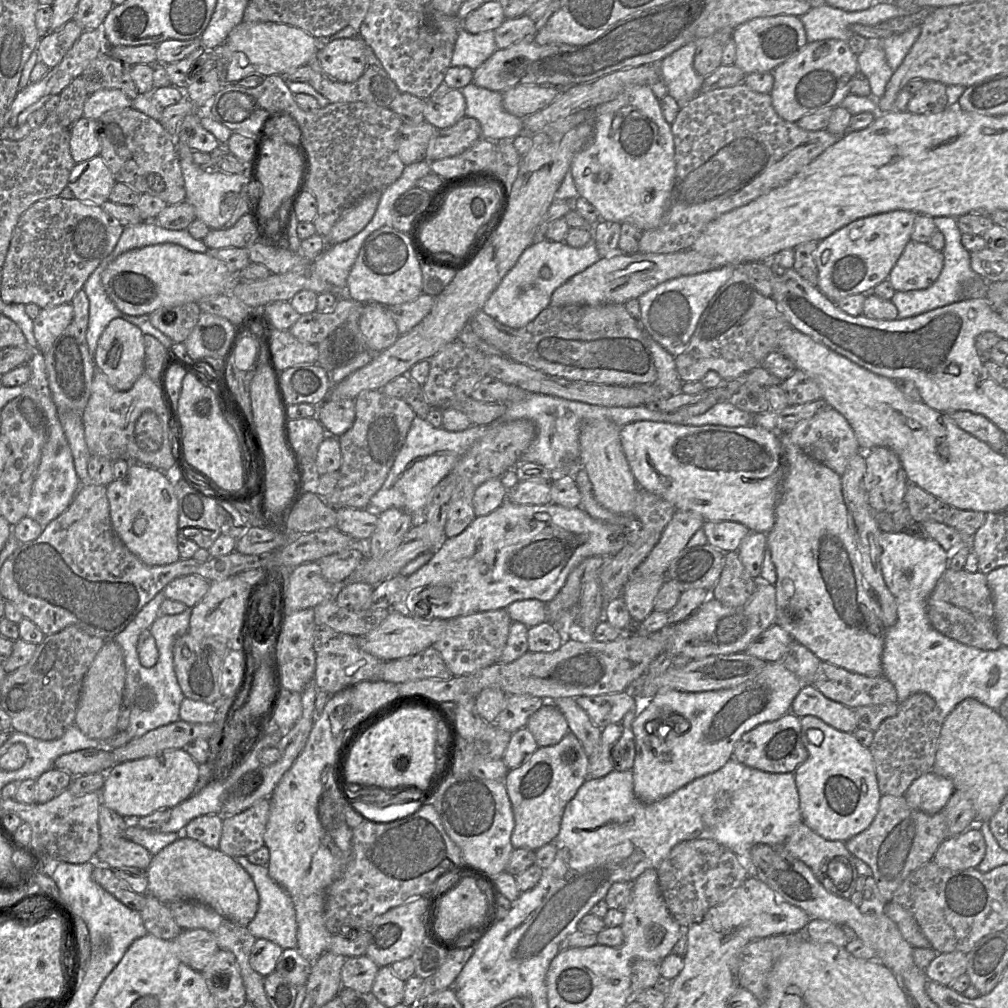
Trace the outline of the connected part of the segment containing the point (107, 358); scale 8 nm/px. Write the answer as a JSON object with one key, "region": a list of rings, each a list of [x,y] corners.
{"region":[[[112,319],[101,334],[94,353],[95,365],[105,374],[109,384],[119,391],[131,389],[144,373],[144,360],[144,334],[141,329],[124,319]]]}

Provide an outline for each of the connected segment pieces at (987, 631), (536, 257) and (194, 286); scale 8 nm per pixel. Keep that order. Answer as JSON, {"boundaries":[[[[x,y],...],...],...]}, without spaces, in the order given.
{"boundaries":[[[[947,568],[927,600],[926,613],[932,627],[950,639],[980,650],[997,650],[1001,647],[997,638],[992,594],[986,576],[979,571],[969,573],[963,569],[954,571]]],[[[593,228],[591,240],[581,248],[570,247],[565,242],[537,239],[523,251],[517,263],[485,302],[483,310],[485,314],[503,325],[515,329],[521,328],[533,321],[550,305],[551,296],[558,287],[600,259],[601,256],[594,241]]],[[[173,243],[129,250],[117,257],[102,274],[102,285],[109,298],[120,311],[131,316],[148,315],[162,307],[174,307],[190,302],[197,303],[206,296],[231,293],[236,281],[237,274],[230,272],[222,261],[206,252],[194,252]]]]}

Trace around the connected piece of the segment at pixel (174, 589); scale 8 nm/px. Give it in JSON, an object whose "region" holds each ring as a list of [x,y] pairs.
{"region":[[[197,575],[181,576],[171,581],[164,589],[165,597],[194,607],[207,594],[210,582]]]}

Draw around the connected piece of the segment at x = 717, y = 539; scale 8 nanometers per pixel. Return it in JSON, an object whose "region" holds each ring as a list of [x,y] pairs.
{"region":[[[705,521],[702,529],[706,534],[707,543],[725,554],[737,551],[751,532],[745,525],[732,521]]]}

